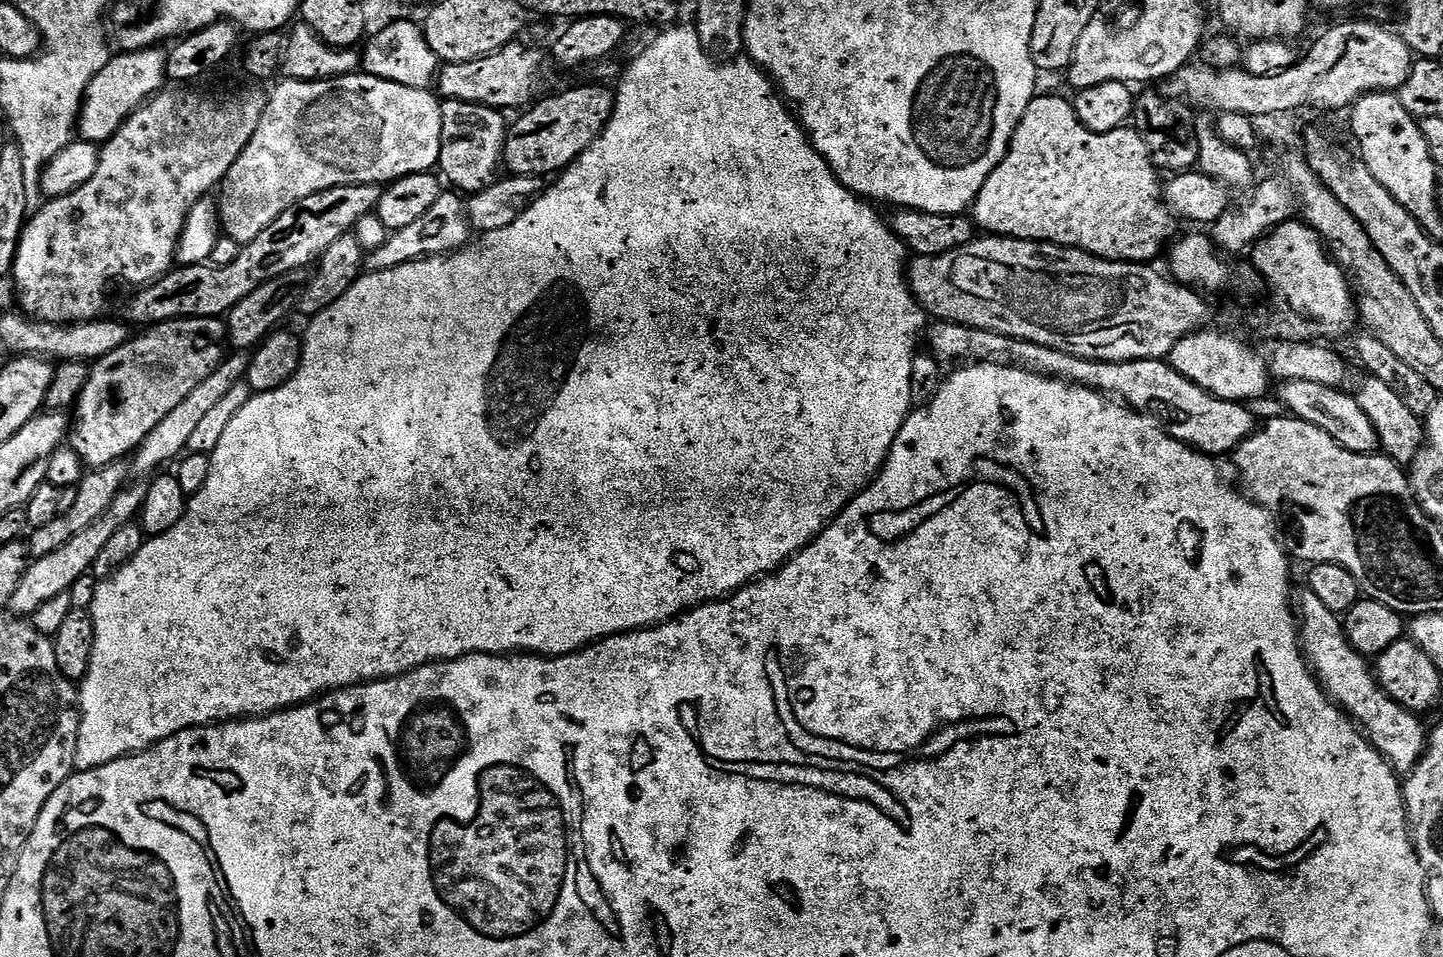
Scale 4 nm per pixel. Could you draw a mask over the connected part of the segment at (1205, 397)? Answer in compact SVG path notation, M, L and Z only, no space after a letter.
M940 322L932 332L932 347L930 352L939 360L941 365L955 365L957 362L976 362L983 358L988 362L1004 362L1008 356L1017 356L1017 361L1031 366L1036 370L1043 370L1048 374L1055 374L1060 378L1067 378L1073 382L1087 384L1097 390L1103 390L1123 403L1133 407L1137 412L1143 412L1160 421L1161 428L1171 434L1175 440L1183 444L1191 444L1197 452L1207 452L1213 458L1220 458L1223 452L1235 453L1243 440L1247 440L1258 427L1258 421L1252 417L1247 403L1238 400L1223 400L1207 392L1202 386L1190 382L1178 370L1174 370L1171 363L1164 360L1123 360L1117 364L1105 364L1099 360L1083 360L1081 356L1071 356L1053 348L1044 348L1040 344L1030 344L1026 340L1014 340L1011 336L1003 336L997 332L988 332L984 328L968 328L964 324Z

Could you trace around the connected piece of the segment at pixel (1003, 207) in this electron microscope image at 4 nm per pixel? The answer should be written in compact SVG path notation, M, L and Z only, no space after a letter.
M1037 94L1026 106L1026 114L1008 143L1008 153L976 196L970 215L977 229L988 234L1010 236L1014 240L1043 240L1066 248L1080 248L1103 260L1143 264L1152 262L1164 247L1165 251L1177 235L1177 217L1161 198L1161 190L1161 173L1152 161L1147 142L1135 127L1091 132L1076 116L1071 99Z

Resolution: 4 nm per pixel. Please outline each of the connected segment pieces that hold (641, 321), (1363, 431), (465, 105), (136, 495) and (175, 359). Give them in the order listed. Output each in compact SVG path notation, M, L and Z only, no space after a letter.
M672 26L661 31L664 33L625 70L620 88L615 89L616 105L612 117L598 138L573 164L559 173L555 177L556 184L549 188L547 185L530 207L514 218L514 222L505 228L483 233L477 244L469 242L457 251L442 256L425 256L422 260L412 260L397 268L361 275L354 286L350 286L350 290L338 298L338 302L316 313L309 323L313 324L309 326L308 333L302 336L304 353L299 370L282 386L252 395L230 419L222 438L210 453L212 465L206 482L188 496L188 509L182 514L178 526L166 530L160 536L145 539L138 554L134 554L126 566L119 568L107 580L97 583L90 607L94 622L94 654L90 658L90 670L78 688L80 737L76 768L79 771L106 766L121 760L123 756L145 752L153 744L187 728L266 716L270 712L307 704L329 690L400 676L403 672L413 672L423 664L438 660L457 660L469 656L471 652L565 656L570 652L579 652L607 636L636 632L640 628L675 620L689 608L723 598L745 584L775 572L781 564L802 551L859 492L875 480L898 430L914 404L911 398L911 364L912 357L918 352L915 336L924 328L926 313L916 303L916 297L908 287L906 261L910 253L892 231L889 221L885 217L883 220L867 199L849 192L836 179L835 172L829 168L824 157L816 153L808 133L761 65L748 58L728 58L721 62L717 57L708 55L695 27L680 27Z
M1285 380L1279 385L1280 400L1287 411L1297 420L1305 420L1331 434L1338 444L1351 452L1372 454L1380 448L1380 439L1370 418L1358 406L1355 395L1344 393L1340 388L1322 386L1318 382Z
M444 100L442 106L442 142L438 168L443 179L447 183L449 180L453 189L464 194L489 188L502 172L504 142L510 135L509 129L506 130L505 115L499 109L475 101Z
M143 483L131 484L121 488L114 502L110 502L110 506L106 506L106 510L102 510L102 514L98 514L98 518L94 518L94 522L90 522L90 526L86 526L82 534L70 538L70 542L66 542L66 546L61 546L59 550L54 550L54 554L37 556L29 563L23 578L18 582L18 588L14 590L10 603L11 611L17 617L31 617L32 613L39 610L43 604L50 602L50 598L68 592L78 578L91 573L94 558L98 558L108 539L118 530L122 530L122 526L133 523L144 505L148 493L147 487Z
M197 316L187 320L167 320L164 324L145 327L141 332L144 332L141 336L133 335L125 344L118 346L116 350L106 354L101 360L97 360L91 365L88 381L84 389L81 390L80 396L76 399L74 405L76 417L73 415L70 420L70 445L89 469L113 464L115 460L124 460L128 451L129 455L133 450L139 448L141 442L150 434L150 430L154 430L154 426L158 426L162 422L162 418L166 418L166 414L170 414L170 410L174 410L174 406L178 406L178 402L182 402L182 398L186 398L186 394L190 394L190 390L194 390L194 386L198 386L198 382L210 378L210 374L226 359L224 348L226 349L228 344L228 325L218 316Z

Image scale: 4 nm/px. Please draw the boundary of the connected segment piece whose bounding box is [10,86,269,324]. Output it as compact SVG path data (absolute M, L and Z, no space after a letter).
M263 87L240 88L237 92L224 92L220 97L207 96L204 92L188 92L192 90L176 90L180 92L161 91L152 97L144 107L133 112L128 121L121 126L110 140L105 140L100 148L100 161L94 170L94 174L82 186L65 196L54 196L47 201L48 205L25 223L20 233L20 240L16 246L16 257L12 262L11 279L14 281L14 296L18 301L19 311L25 317L45 324L79 324L85 320L98 320L105 315L104 312L104 291L111 286L115 280L121 280L124 284L136 284L132 286L147 286L154 280L159 280L167 272L171 272L178 260L178 249L180 236L184 233L186 218L190 210L200 200L205 199L209 194L215 193L220 183L226 178L230 166L238 162L242 150L254 138L254 130L258 130L258 122L262 122L262 114L266 110L269 97L263 92Z

